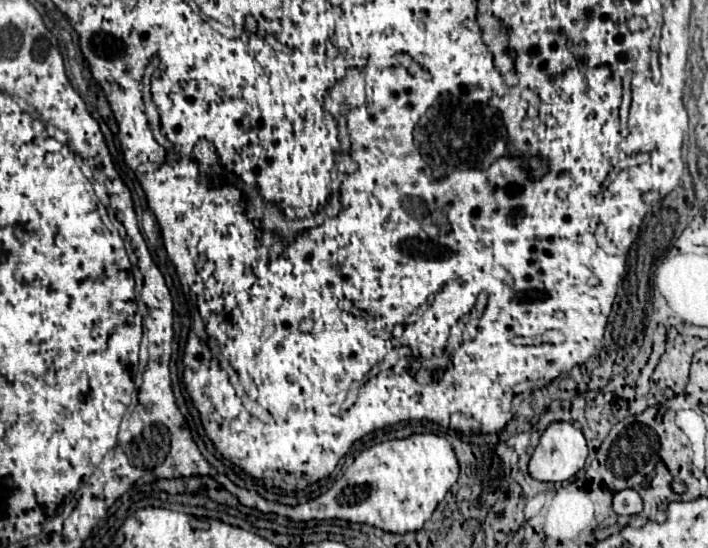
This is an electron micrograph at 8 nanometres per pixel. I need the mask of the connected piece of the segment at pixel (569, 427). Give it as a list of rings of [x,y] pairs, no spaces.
[[[551,422],[539,440],[539,446],[531,454],[529,474],[535,480],[563,482],[563,480],[569,480],[571,476],[575,476],[577,470],[583,468],[585,460],[587,460],[587,440],[585,440],[583,432],[569,422]]]

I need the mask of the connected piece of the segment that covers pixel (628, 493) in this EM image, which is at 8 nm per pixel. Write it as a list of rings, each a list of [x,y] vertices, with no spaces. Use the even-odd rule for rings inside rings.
[[[625,488],[619,490],[613,496],[613,506],[617,506],[617,514],[639,514],[643,510],[643,500],[639,496],[639,492],[635,492],[633,488]]]

